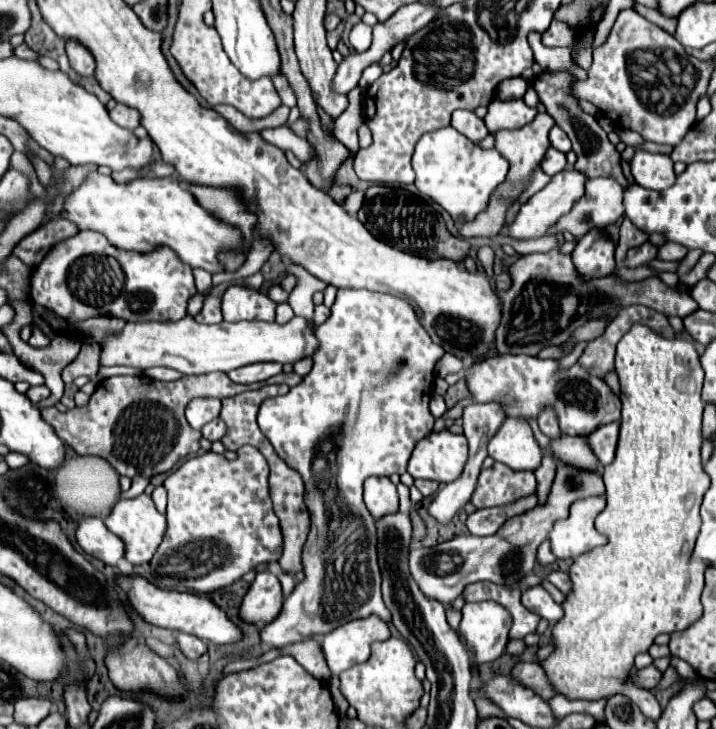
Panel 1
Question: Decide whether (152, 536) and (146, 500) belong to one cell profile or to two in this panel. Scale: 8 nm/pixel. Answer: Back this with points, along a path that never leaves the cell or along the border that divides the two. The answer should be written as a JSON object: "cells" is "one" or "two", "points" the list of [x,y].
{"cells":"one","points":[[147,518]]}

